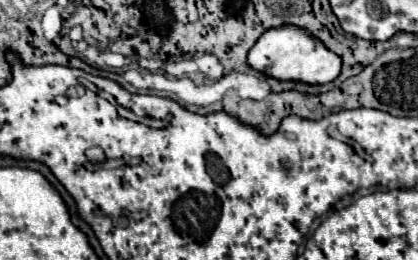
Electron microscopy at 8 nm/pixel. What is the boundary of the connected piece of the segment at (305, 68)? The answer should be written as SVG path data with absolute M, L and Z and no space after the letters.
M279 25L267 29L257 43L249 51L249 65L257 71L265 71L267 75L279 81L305 81L311 85L323 85L337 79L341 73L341 57L325 47L325 43L313 37L309 31L297 25Z

